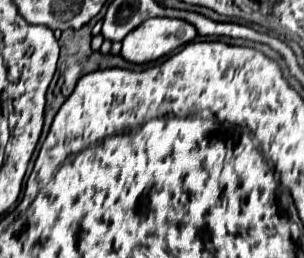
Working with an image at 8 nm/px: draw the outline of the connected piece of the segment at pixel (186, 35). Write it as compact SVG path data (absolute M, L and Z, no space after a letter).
M148 18L122 42L122 56L128 62L144 64L172 54L182 44L198 36L196 28L178 18Z

